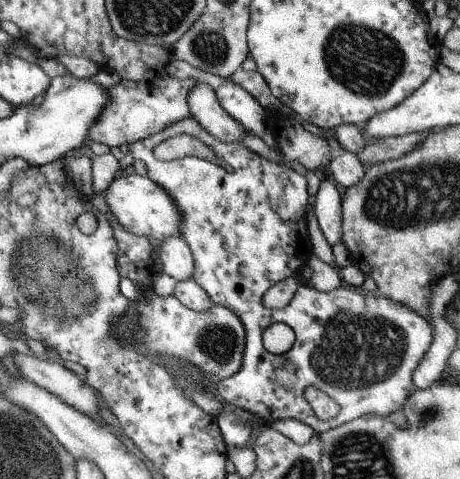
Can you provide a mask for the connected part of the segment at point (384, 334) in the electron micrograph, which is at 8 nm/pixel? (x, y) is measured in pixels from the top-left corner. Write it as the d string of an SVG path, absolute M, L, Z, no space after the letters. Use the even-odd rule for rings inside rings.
M192 117L180 119L159 133L137 140L126 148L134 160L143 161L146 176L172 199L178 209L178 235L184 239L193 256L191 279L205 291L213 304L232 311L244 327L241 365L231 377L219 380L213 387L219 400L259 416L266 425L276 420L294 419L306 423L317 434L343 426L361 416L387 417L402 410L405 400L416 390L412 382L413 369L432 342L432 325L429 321L408 307L391 302L379 294L363 293L345 284L328 292L299 284L291 301L281 310L266 309L268 305L263 307L260 302L264 291L274 283L301 272L306 259L312 255L305 224L308 195L303 176L289 165L278 165L265 160L239 143L215 139ZM177 135L195 137L207 145L219 161L229 165L231 171L225 171L220 164L192 156L157 161L151 153L153 147L168 137ZM279 323L288 325L293 330L294 342L285 353L270 354L262 347L261 335L271 324ZM308 385L320 389L339 405L341 409L335 418L323 422L312 413L303 397L303 391Z

